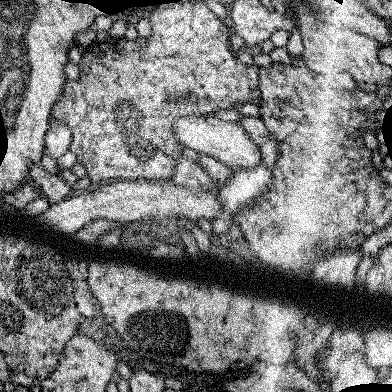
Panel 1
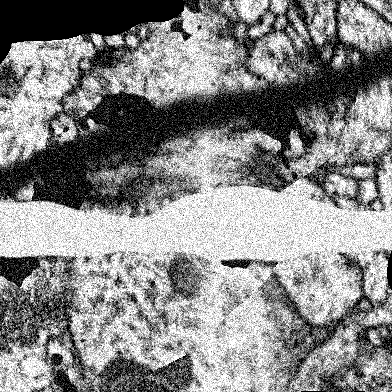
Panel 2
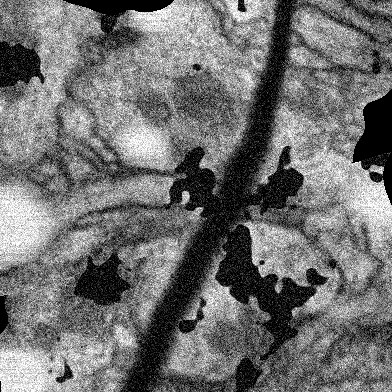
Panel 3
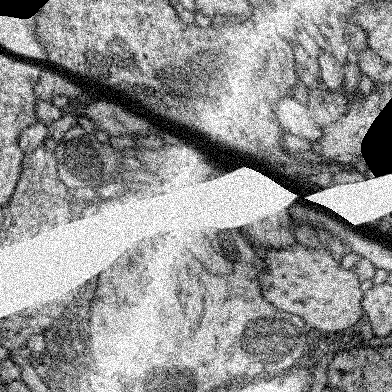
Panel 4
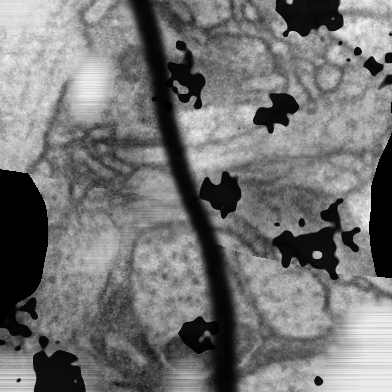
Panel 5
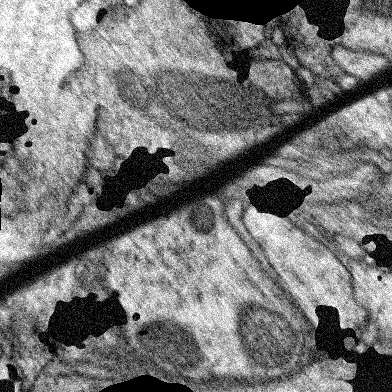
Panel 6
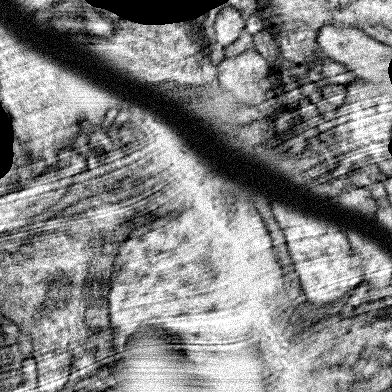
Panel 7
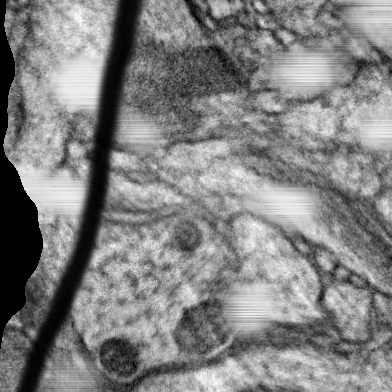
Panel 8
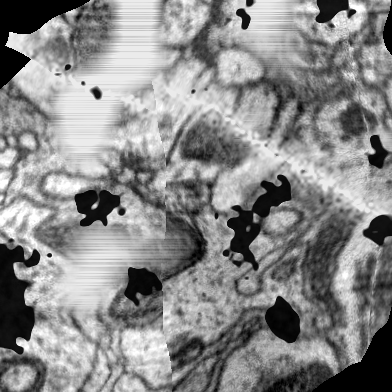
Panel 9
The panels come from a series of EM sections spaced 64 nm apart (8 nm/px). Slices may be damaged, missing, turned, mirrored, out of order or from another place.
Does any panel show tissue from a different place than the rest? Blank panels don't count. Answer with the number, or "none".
9

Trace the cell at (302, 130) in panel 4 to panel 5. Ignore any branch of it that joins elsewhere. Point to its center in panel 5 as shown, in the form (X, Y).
(249, 113)

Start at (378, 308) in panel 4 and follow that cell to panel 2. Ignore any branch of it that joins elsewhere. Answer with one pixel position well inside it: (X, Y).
(377, 269)

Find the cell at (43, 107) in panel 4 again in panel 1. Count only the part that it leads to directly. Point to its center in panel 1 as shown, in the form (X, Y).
(59, 141)

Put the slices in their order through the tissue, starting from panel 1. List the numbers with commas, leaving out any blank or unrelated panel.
1, 3, 2, 7, 6, 5, 8, 4

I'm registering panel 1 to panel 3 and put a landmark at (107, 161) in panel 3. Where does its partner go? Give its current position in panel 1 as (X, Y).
(80, 179)

